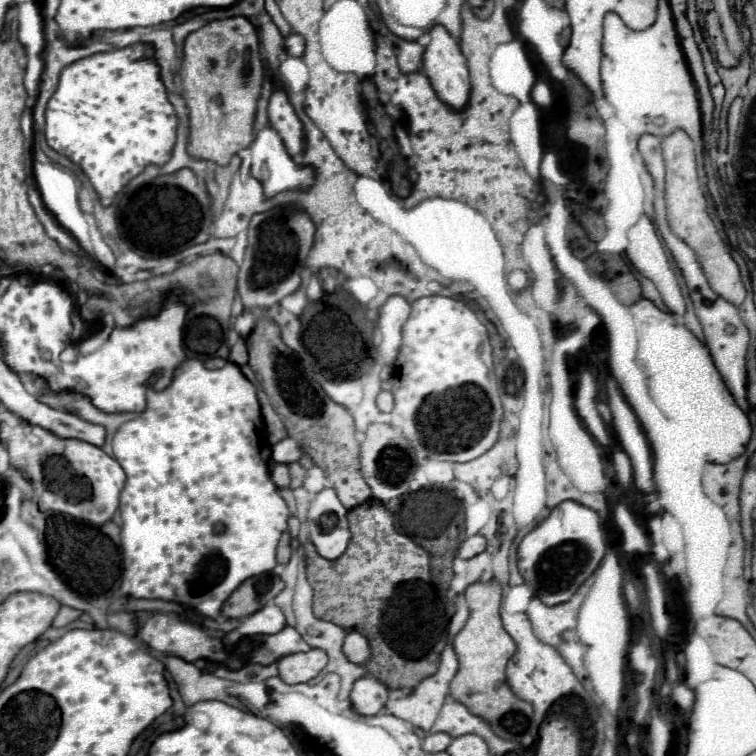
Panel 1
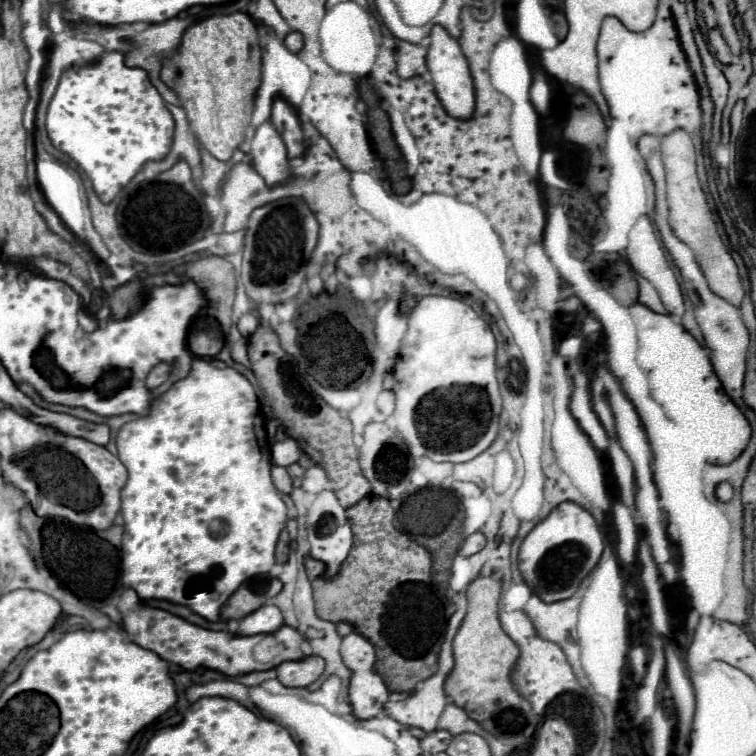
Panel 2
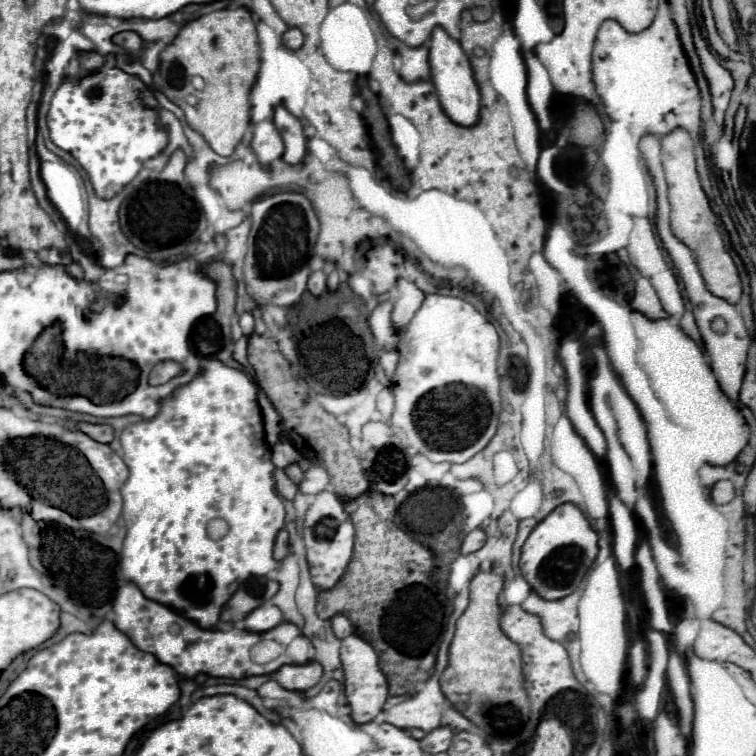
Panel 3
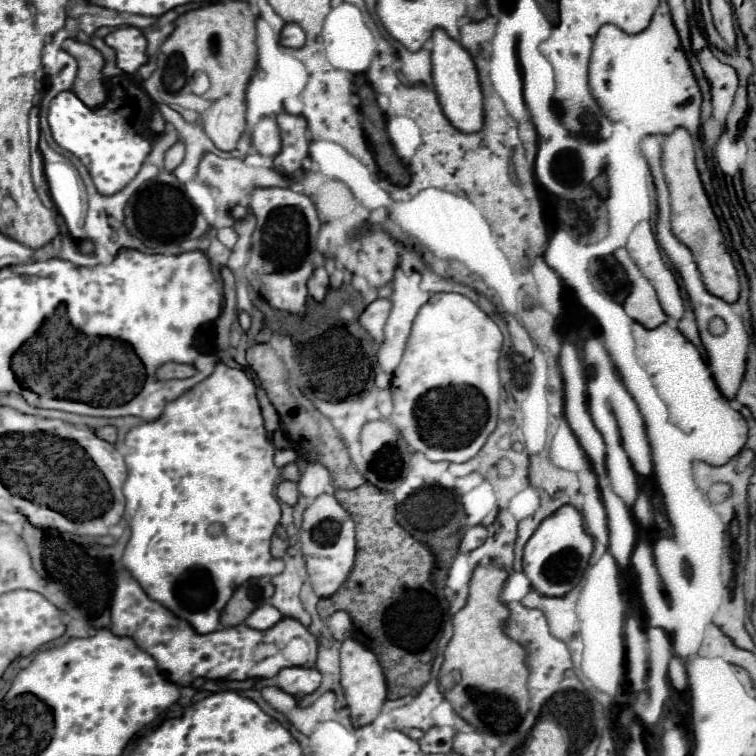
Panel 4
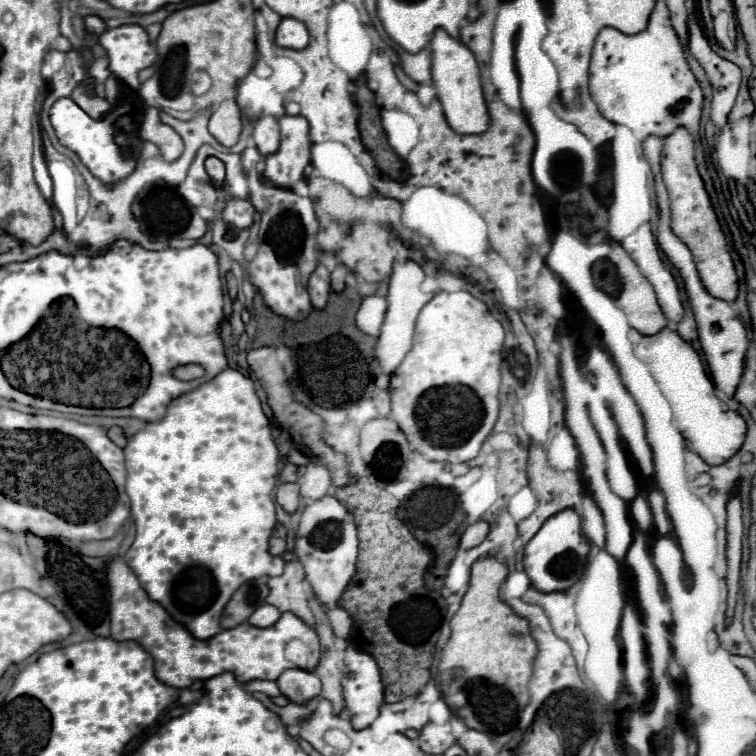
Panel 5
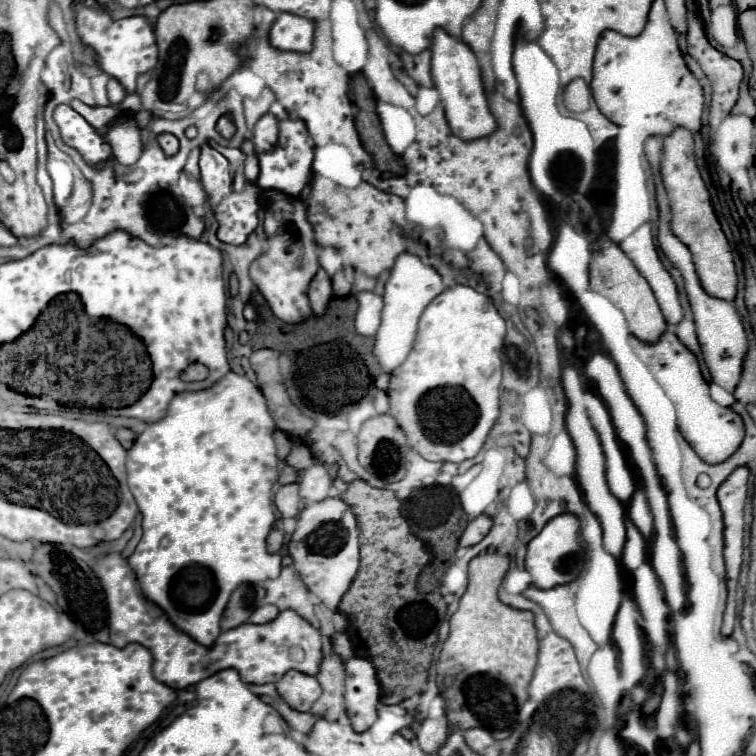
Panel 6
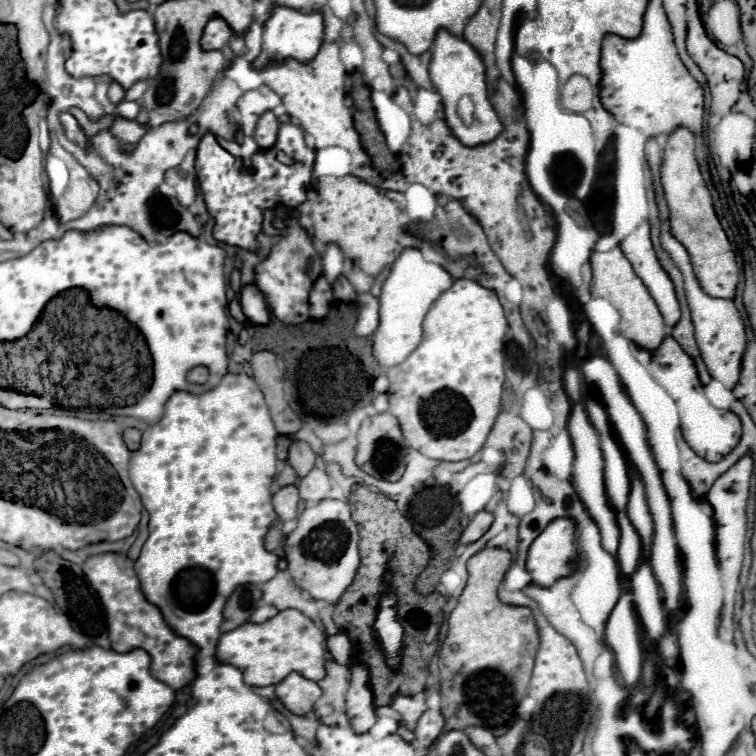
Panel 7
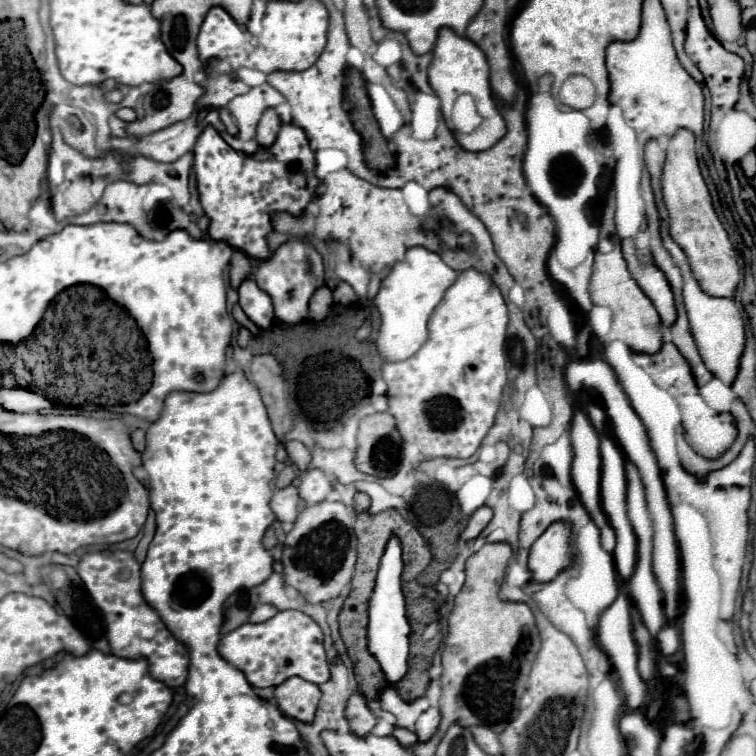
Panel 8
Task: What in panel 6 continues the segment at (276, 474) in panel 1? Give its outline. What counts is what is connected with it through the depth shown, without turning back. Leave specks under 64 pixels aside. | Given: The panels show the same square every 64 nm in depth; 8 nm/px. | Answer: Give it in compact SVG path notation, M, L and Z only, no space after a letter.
M286 484L280 486L274 498L278 510L282 512L284 518L294 518L298 514L298 506L300 506L300 496L298 496L298 484Z

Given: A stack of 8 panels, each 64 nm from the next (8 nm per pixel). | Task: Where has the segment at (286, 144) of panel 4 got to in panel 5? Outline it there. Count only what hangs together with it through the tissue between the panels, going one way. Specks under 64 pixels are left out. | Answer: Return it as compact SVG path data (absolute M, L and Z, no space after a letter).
M280 116L280 148L266 158L264 178L274 186L290 188L304 178L304 168L310 162L308 120L304 116Z

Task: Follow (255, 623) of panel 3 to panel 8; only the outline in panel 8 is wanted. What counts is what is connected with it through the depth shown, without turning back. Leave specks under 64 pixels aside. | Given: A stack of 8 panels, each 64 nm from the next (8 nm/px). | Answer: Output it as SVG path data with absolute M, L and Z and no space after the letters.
M258 604L256 608L254 608L254 612L250 614L250 622L266 622L266 620L270 620L272 616L276 616L276 608L272 606L272 604Z

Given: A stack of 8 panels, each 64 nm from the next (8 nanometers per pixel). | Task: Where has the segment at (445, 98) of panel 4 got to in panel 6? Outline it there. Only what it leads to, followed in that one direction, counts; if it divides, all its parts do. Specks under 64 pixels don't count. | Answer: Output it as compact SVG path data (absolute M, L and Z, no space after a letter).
M442 28L434 32L432 38L432 80L434 88L440 94L448 126L454 128L454 134L462 140L476 140L482 136L488 136L496 130L496 120L488 110L482 78L480 78L480 66L474 56L474 52L464 44L460 38L450 36Z

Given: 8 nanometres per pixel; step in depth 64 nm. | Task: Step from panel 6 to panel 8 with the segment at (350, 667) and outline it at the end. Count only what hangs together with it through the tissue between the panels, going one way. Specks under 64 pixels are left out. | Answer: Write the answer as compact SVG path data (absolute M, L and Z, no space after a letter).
M354 692L354 694L348 698L346 718L348 718L348 722L350 722L350 730L352 730L356 736L366 736L366 734L370 734L370 730L372 730L372 728L376 726L376 722L378 722L378 720L374 718L374 714L370 712L364 694L360 694L360 692Z

